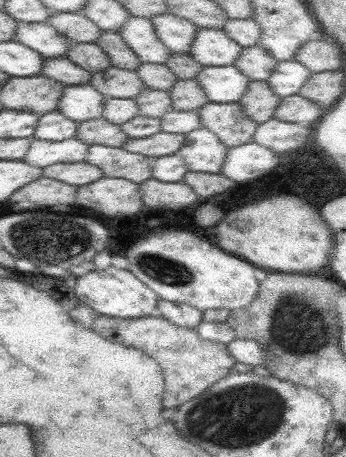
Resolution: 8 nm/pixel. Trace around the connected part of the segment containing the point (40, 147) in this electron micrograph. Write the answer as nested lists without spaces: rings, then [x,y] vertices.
[[[74,137],[64,141],[38,141],[30,138],[21,160],[32,167],[40,168],[53,163],[84,162],[87,147],[88,145]]]

